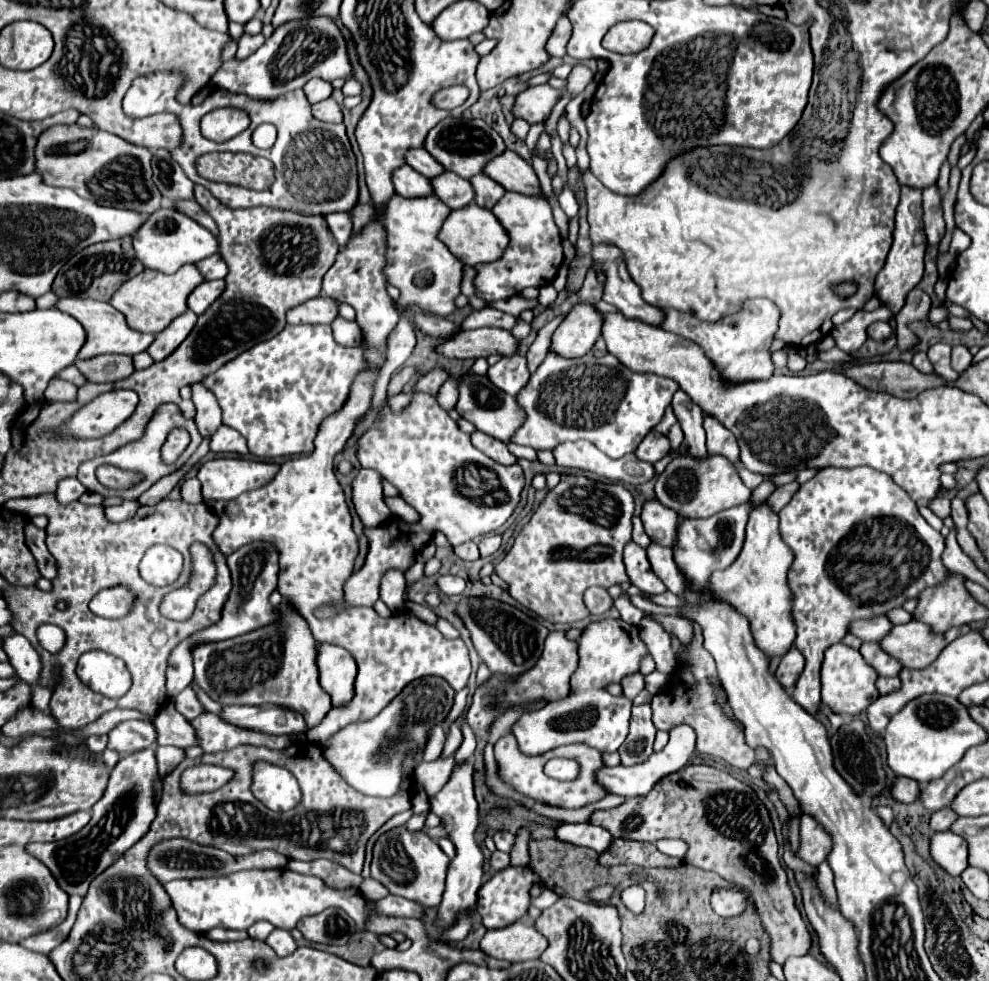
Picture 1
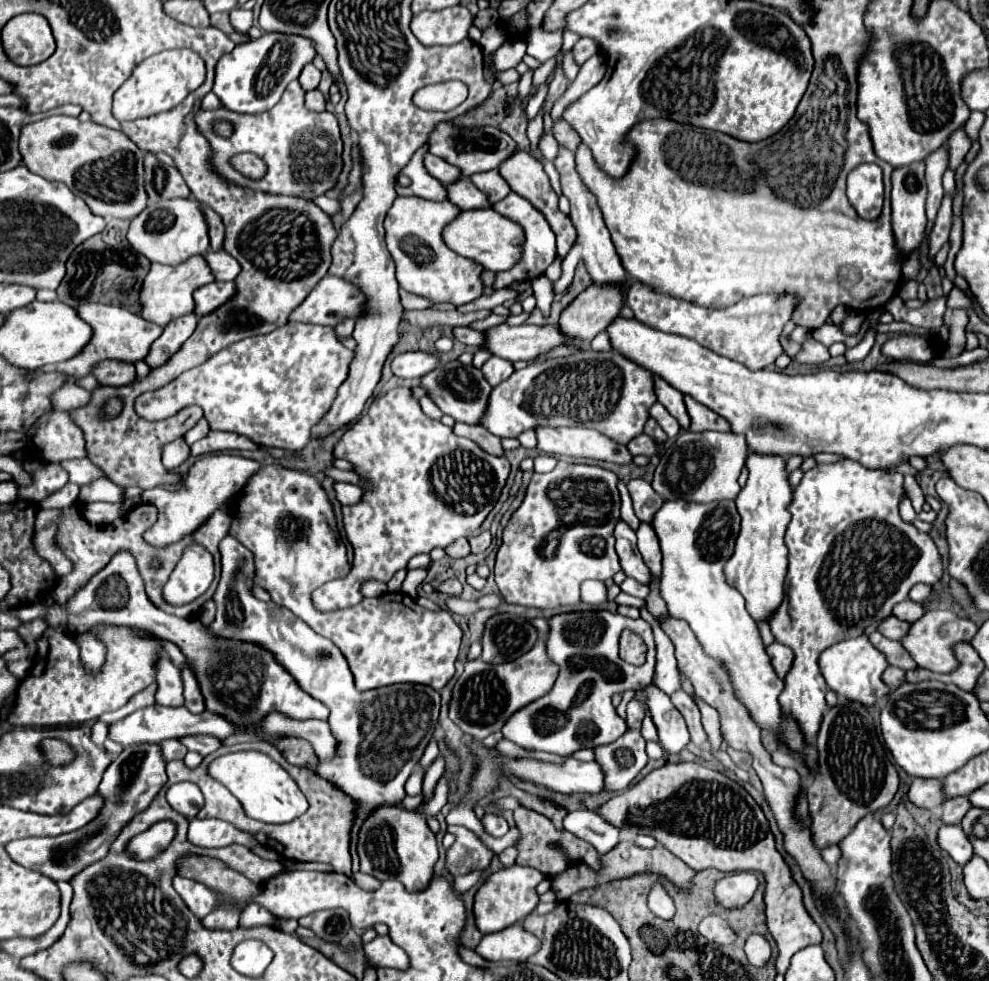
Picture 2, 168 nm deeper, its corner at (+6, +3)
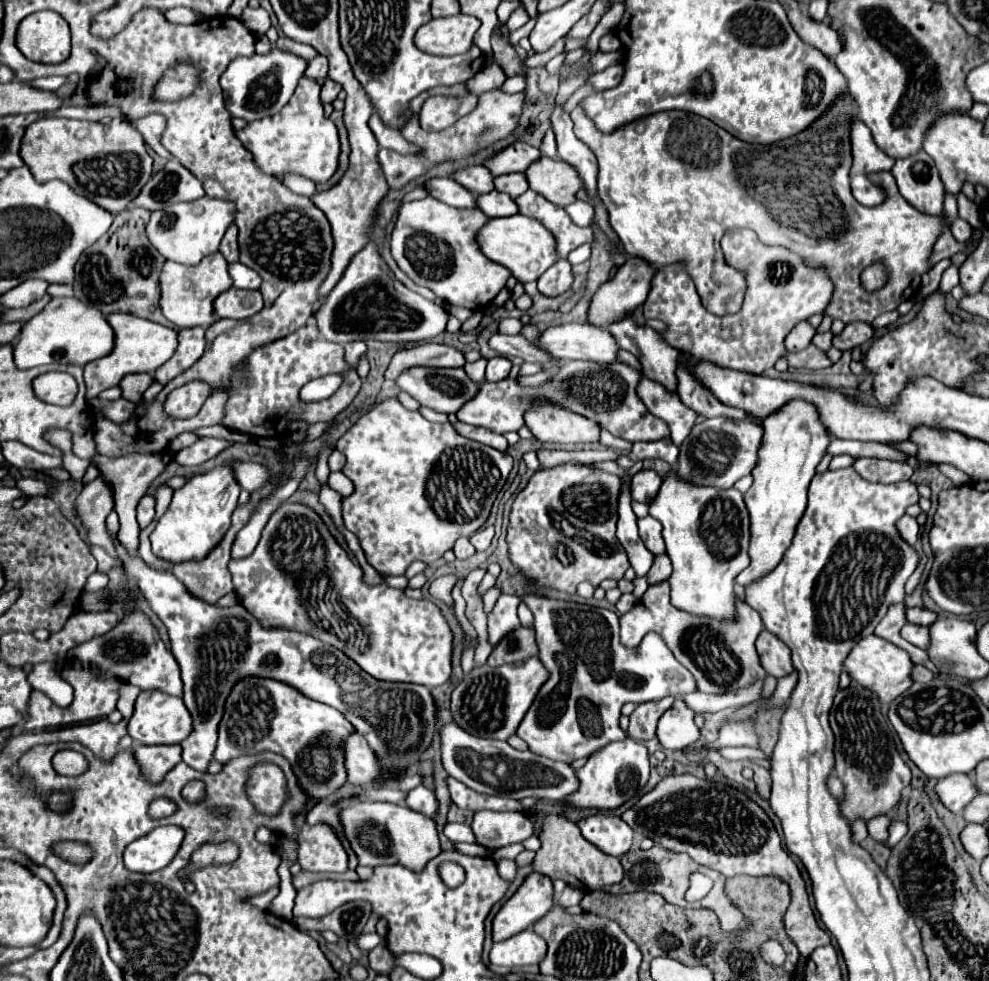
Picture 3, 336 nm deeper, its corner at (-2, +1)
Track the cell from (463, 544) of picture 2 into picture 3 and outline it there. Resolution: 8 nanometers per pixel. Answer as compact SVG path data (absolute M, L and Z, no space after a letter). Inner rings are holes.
M459 539L459 541L455 541L453 551L455 551L457 559L467 559L475 553L475 547L469 543L469 539Z

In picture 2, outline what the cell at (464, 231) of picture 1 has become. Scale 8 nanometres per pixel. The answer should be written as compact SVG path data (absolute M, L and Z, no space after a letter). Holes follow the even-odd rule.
M491 207L471 209L471 211L461 211L455 217L455 221L451 221L443 229L443 241L455 253L465 255L467 259L473 259L475 263L481 263L489 271L507 271L521 257L523 229L517 223L513 223L511 219L495 213Z

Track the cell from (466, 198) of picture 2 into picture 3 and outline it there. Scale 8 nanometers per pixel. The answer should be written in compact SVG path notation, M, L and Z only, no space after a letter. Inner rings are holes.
M499 191L479 195L477 203L479 203L479 209L489 217L511 217L511 215L519 213L515 199L511 199L507 193L499 193Z

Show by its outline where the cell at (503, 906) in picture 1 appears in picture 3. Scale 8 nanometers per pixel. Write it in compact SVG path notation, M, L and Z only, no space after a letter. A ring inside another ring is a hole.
M531 873L517 893L501 907L493 921L493 941L503 941L525 931L553 907L553 883L541 873Z

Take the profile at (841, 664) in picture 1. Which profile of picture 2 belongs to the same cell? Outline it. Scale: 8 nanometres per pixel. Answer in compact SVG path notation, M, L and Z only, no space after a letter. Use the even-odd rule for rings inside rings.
M865 635L827 647L819 657L819 669L831 691L835 691L839 697L845 697L849 701L865 703L865 707L877 703L889 693L889 687L881 681L881 673L887 669L885 655L877 651Z

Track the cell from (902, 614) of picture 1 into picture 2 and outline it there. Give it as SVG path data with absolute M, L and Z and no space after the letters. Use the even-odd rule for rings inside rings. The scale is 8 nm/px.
M907 599L907 601L903 601L903 603L899 603L899 605L893 607L893 615L897 619L907 621L907 623L915 623L919 617L923 617L923 613L925 613L923 605L921 603L915 603L911 599Z

